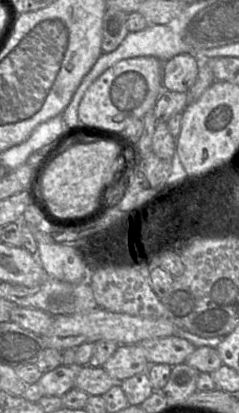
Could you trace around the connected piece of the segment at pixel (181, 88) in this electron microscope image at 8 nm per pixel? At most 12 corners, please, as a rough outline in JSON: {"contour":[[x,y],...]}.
{"contour":[[179,54],[162,67],[163,90],[187,93],[200,60]]}

